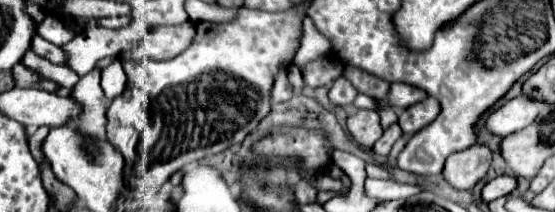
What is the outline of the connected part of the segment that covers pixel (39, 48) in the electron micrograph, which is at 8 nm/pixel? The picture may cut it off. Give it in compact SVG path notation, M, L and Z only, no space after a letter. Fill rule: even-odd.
M35 34L35 36L33 36L33 40L31 40L31 50L33 50L35 54L39 54L39 56L47 58L47 60L49 60L49 62L53 62L53 64L67 66L67 56L63 54L63 50L61 50L59 46L55 46L55 44L51 44L51 42L43 40L39 34Z

